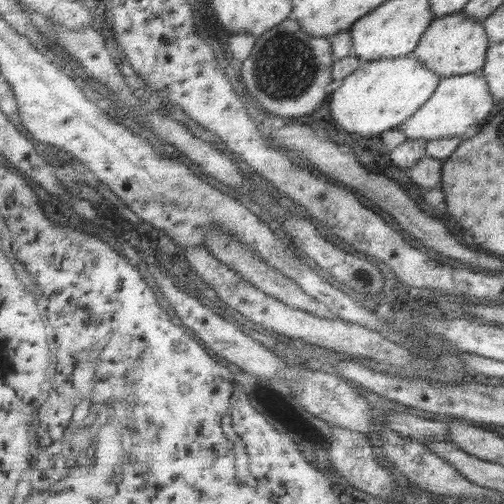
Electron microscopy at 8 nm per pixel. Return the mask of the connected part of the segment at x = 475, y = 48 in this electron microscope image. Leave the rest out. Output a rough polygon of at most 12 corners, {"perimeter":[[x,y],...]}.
{"perimeter":[[435,18],[408,55],[440,78],[470,74],[490,45],[482,21]]}

